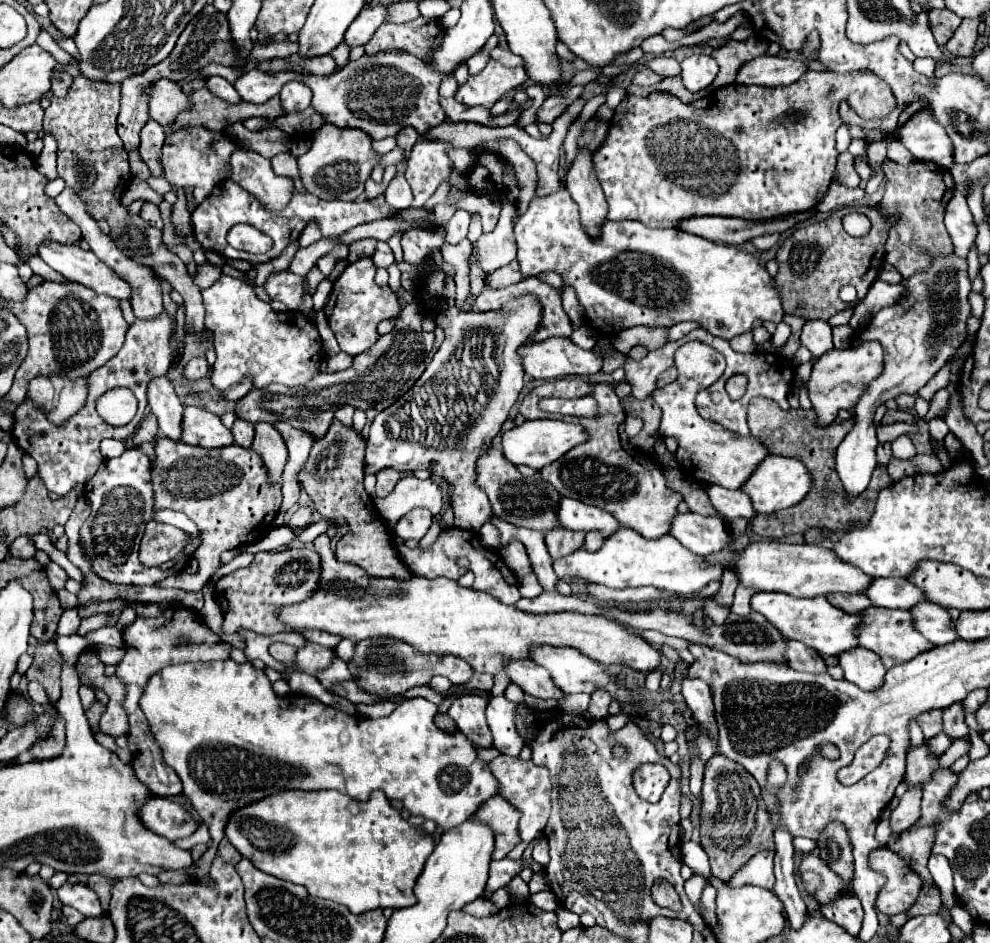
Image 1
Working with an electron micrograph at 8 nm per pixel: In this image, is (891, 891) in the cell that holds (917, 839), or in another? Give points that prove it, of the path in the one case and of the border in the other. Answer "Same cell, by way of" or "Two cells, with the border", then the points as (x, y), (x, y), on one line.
Two cells, with the border (887, 846), (896, 854), (899, 854), (906, 861), (906, 864), (909, 864), (910, 868), (913, 868), (914, 872), (921, 876), (924, 884)

